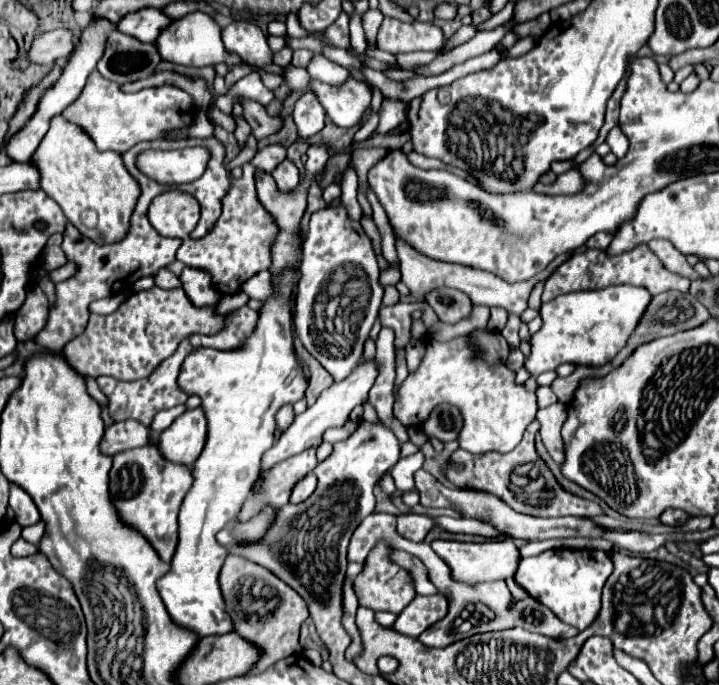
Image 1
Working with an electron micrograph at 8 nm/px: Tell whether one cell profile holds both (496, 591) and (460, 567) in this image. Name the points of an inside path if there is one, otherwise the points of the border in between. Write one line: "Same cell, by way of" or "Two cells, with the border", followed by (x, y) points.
Two cells, with the border (431, 545), (437, 556), (440, 556), (441, 560), (448, 564), (451, 576), (457, 582), (477, 585), (480, 583), (490, 583), (490, 581), (505, 581)

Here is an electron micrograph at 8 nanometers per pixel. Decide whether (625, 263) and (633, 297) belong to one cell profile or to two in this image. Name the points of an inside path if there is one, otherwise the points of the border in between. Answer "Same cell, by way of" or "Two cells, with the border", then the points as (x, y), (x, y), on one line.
Two cells, with the border (552, 300), (569, 292), (598, 290), (619, 284), (644, 288), (652, 296)

